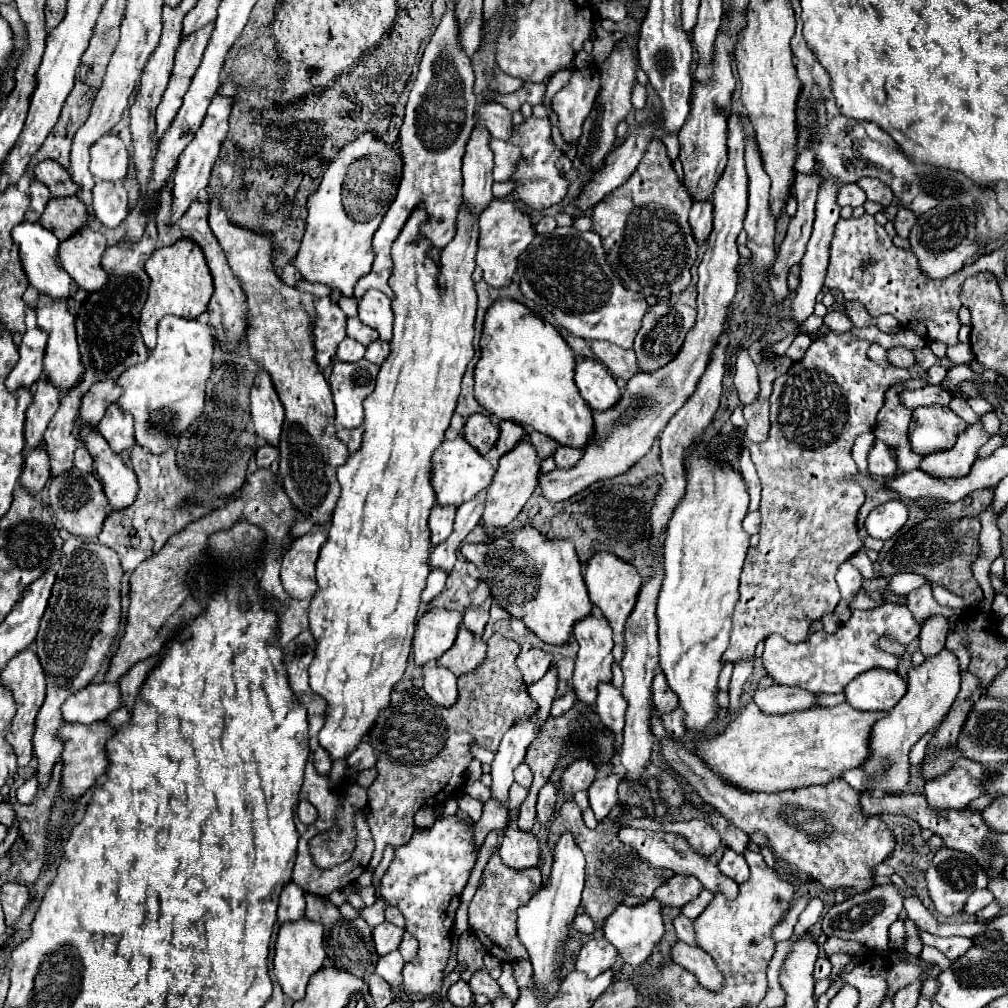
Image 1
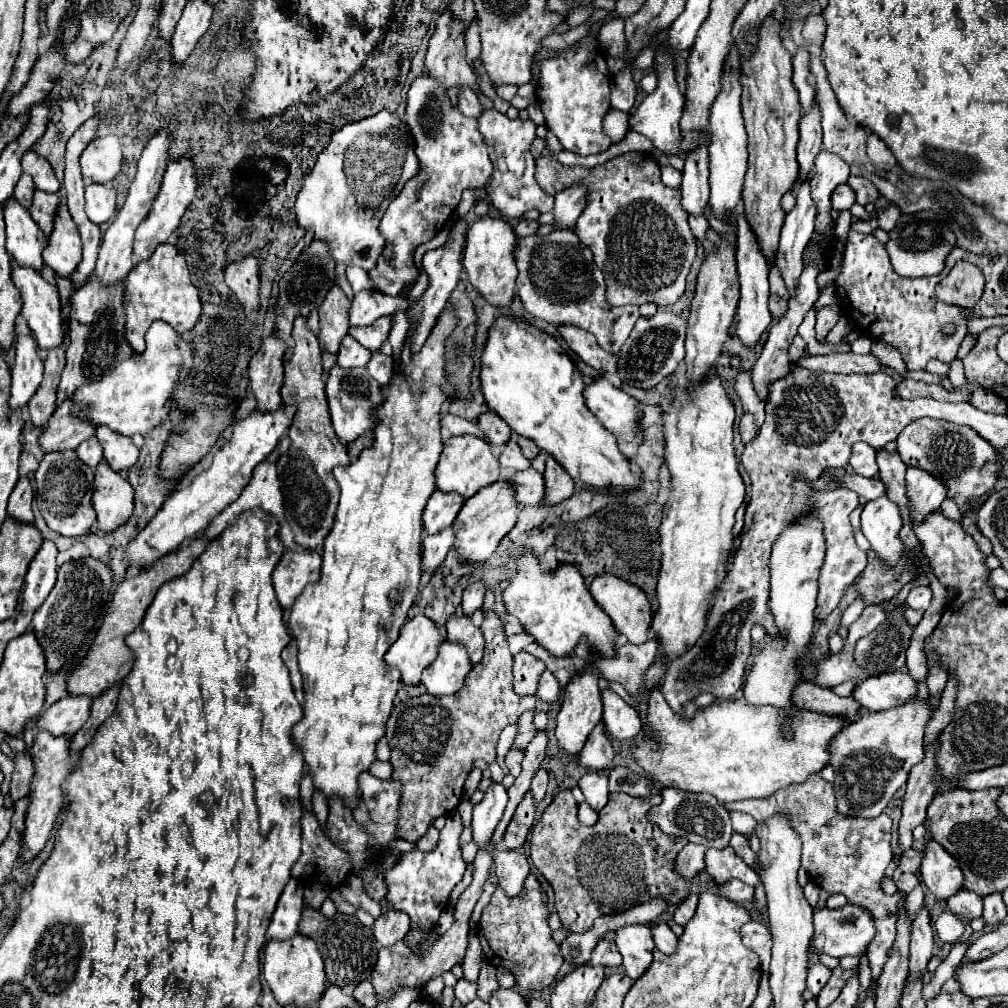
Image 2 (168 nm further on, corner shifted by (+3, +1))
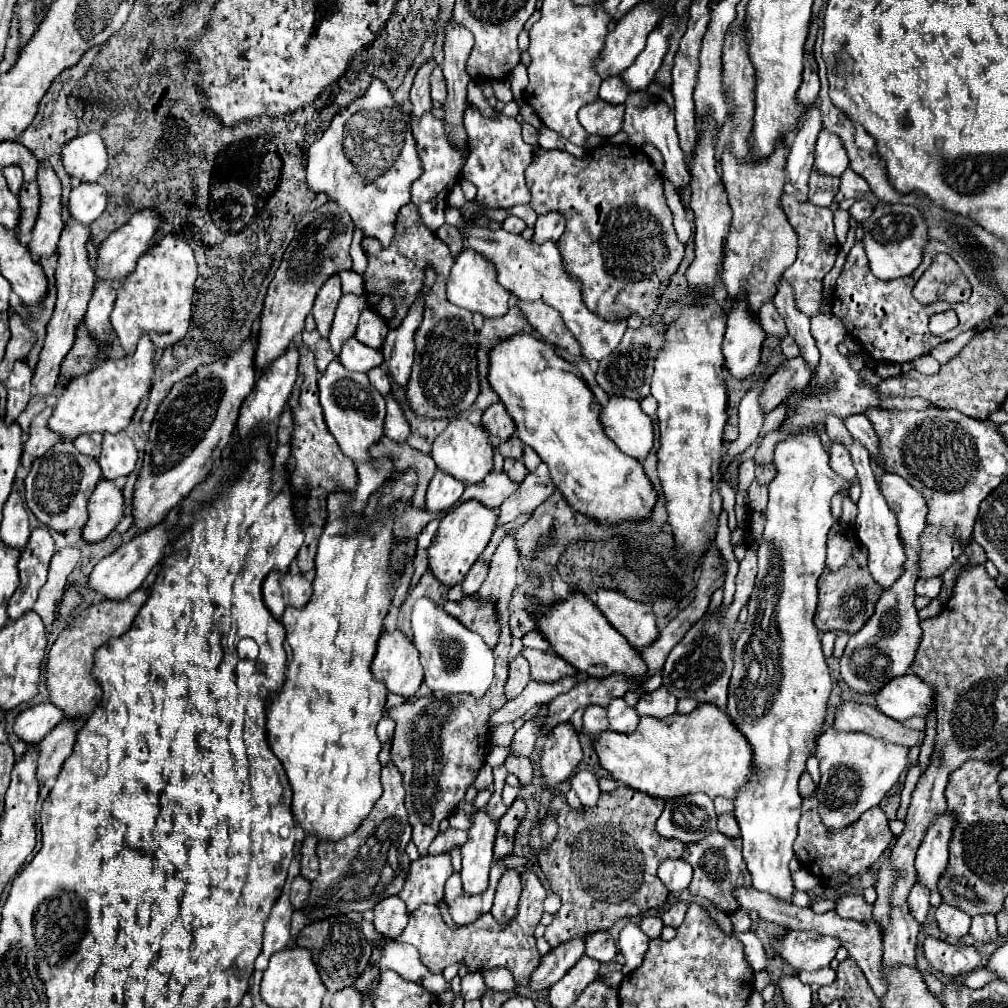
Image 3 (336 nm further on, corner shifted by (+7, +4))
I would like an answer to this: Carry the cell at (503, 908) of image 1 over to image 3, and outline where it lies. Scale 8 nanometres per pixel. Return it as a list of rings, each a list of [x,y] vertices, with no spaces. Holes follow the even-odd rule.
[[[533,872],[521,874],[522,891],[519,898],[519,908],[515,920],[509,920],[507,924],[499,924],[493,920],[491,914],[481,914],[475,922],[461,926],[459,932],[445,926],[441,912],[437,906],[419,906],[415,912],[409,914],[409,924],[397,938],[401,944],[413,944],[419,950],[421,962],[433,972],[441,974],[445,966],[455,964],[459,960],[465,960],[465,964],[475,970],[485,970],[493,966],[505,966],[513,972],[513,978],[517,986],[529,988],[529,980],[541,964],[541,954],[535,948],[535,928],[543,914],[543,900],[547,896],[543,884]]]

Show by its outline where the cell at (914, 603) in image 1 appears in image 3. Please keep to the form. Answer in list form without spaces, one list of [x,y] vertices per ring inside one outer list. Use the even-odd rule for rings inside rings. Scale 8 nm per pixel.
[[[919,578],[915,590],[917,590],[917,596],[935,598],[941,590],[941,580],[939,578]]]

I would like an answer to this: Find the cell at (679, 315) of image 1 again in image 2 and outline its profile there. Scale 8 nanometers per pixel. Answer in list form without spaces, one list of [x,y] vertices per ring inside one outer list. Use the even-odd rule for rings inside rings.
[[[659,309],[653,317],[639,317],[629,339],[621,347],[617,377],[623,383],[641,389],[653,389],[663,383],[685,359],[685,327],[685,319],[665,309]]]

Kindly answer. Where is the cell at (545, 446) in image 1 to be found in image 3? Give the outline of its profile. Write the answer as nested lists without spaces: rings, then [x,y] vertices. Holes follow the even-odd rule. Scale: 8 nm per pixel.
[[[511,436],[509,440],[505,440],[503,444],[499,444],[499,450],[505,458],[515,458],[515,460],[521,460],[523,456],[523,442],[517,438],[517,436]]]

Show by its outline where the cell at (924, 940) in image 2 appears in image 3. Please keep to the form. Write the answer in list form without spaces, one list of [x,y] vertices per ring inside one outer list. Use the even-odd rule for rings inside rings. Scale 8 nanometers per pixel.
[[[915,884],[909,892],[909,898],[907,898],[907,904],[909,904],[909,912],[911,916],[919,922],[919,924],[925,924],[927,920],[927,912],[929,912],[929,890],[921,884]]]

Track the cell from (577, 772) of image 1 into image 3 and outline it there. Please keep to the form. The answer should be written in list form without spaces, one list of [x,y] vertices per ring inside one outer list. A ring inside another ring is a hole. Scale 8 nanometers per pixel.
[[[589,706],[583,714],[583,730],[591,736],[597,736],[597,734],[609,730],[607,710],[603,706]]]

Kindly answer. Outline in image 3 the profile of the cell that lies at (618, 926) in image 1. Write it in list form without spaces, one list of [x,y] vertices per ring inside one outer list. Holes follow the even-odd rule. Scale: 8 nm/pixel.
[[[627,924],[621,934],[619,934],[619,952],[625,958],[625,964],[621,968],[623,976],[631,974],[635,968],[639,968],[639,964],[643,962],[643,956],[647,952],[649,946],[649,938],[643,934],[643,930],[637,924]]]

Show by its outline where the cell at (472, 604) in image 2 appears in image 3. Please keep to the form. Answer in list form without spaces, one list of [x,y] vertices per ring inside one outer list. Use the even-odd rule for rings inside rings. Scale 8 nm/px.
[[[479,558],[479,560],[471,566],[471,570],[467,572],[465,580],[461,582],[461,586],[463,586],[463,596],[473,596],[473,594],[477,594],[477,590],[481,588],[485,576],[487,576],[487,566],[485,566],[483,560]]]

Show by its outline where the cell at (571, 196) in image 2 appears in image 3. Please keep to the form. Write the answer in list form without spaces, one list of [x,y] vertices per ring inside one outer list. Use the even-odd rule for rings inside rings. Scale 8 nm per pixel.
[[[547,212],[537,218],[533,228],[535,228],[533,242],[537,244],[543,244],[547,240],[559,240],[565,230],[565,216],[561,212]]]

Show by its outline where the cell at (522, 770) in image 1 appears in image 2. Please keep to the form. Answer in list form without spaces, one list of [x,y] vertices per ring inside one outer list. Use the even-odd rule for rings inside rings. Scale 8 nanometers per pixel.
[[[511,747],[511,751],[507,753],[505,765],[507,765],[507,769],[509,769],[509,773],[513,777],[517,777],[521,773],[521,761],[523,761],[523,757],[525,757],[525,751],[517,749],[517,747]]]

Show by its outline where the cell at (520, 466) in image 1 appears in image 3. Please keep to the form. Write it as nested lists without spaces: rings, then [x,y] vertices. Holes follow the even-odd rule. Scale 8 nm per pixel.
[[[467,500],[449,510],[439,524],[439,532],[429,546],[429,568],[433,570],[435,578],[439,578],[443,584],[453,586],[459,584],[469,568],[475,564],[475,560],[481,556],[485,546],[489,544],[493,532],[497,528],[497,510],[487,508],[485,504],[479,504],[477,500]]]

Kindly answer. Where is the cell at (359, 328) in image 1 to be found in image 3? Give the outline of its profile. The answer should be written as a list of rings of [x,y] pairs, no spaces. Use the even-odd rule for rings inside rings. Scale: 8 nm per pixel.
[[[371,308],[361,312],[359,326],[355,332],[355,338],[359,342],[363,342],[365,346],[371,346],[371,348],[381,348],[387,332],[389,332],[389,328],[387,328],[387,324],[383,324],[383,318],[379,316],[379,312],[375,312]]]

